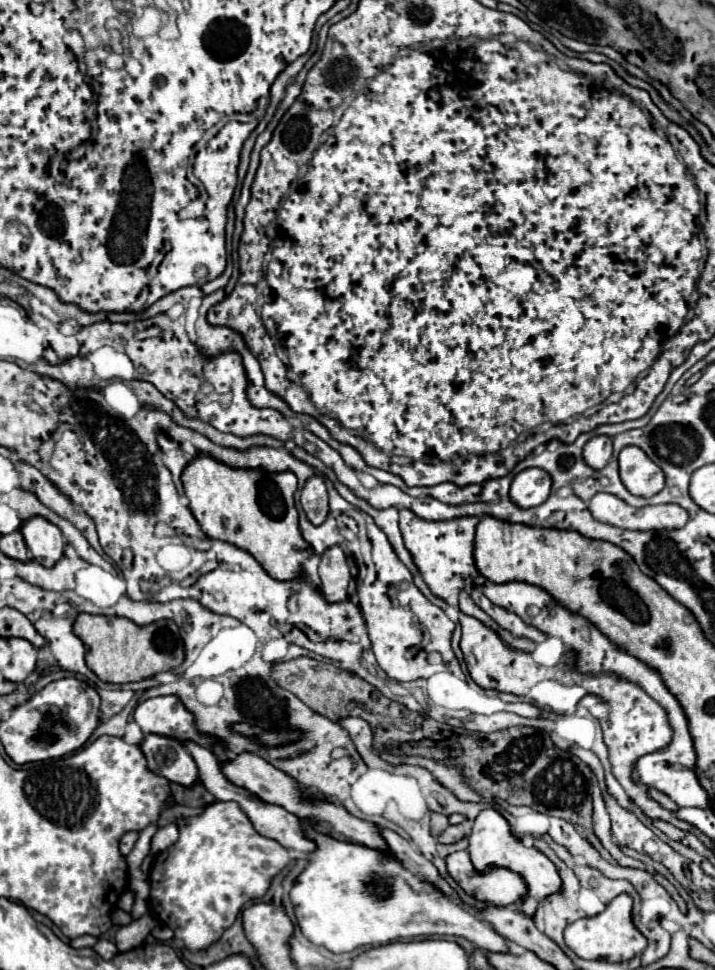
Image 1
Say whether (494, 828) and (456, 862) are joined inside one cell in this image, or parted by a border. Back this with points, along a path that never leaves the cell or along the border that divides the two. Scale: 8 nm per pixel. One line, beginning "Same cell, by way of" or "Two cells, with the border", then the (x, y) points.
Two cells, with the border (468, 850), (473, 867), (479, 873), (488, 873), (492, 872), (493, 869), (505, 868), (521, 876), (521, 879), (525, 881), (526, 893), (517, 905)

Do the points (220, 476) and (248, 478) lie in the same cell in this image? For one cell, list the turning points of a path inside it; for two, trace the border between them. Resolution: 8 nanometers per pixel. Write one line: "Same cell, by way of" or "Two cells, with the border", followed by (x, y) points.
Same cell, by way of (234, 476)

